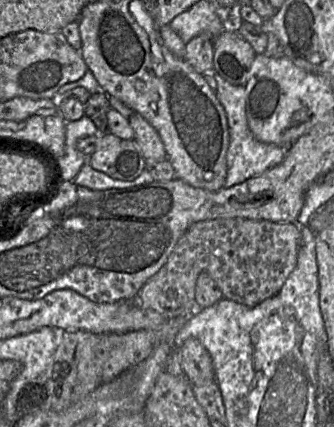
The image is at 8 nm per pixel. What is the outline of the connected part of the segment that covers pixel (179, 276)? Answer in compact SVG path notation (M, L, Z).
M218 218L196 222L178 240L165 265L140 290L138 304L143 310L155 311L166 319L196 312L196 281L200 273L206 272L214 279L224 299L254 307L276 295L294 270L301 240L300 228L297 223L243 218Z

